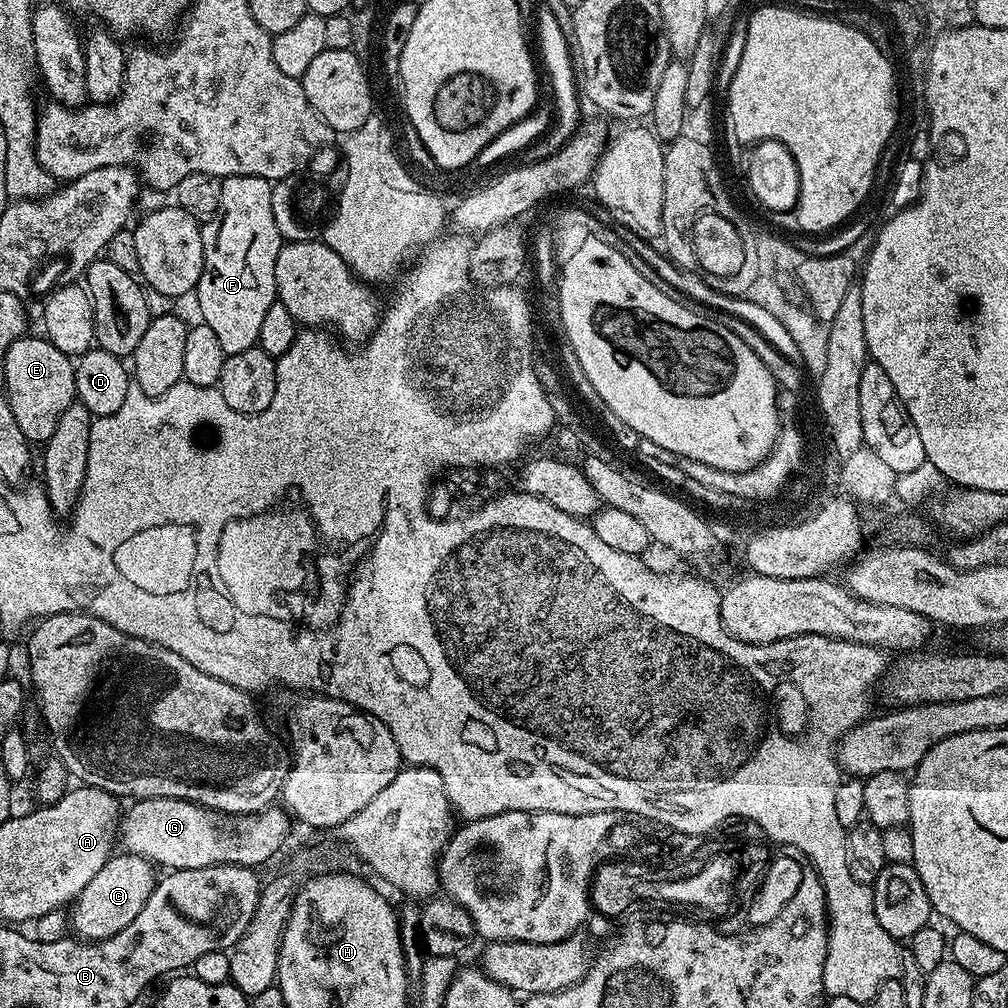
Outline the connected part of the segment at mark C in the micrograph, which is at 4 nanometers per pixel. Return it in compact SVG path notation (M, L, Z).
M114 854L90 878L86 885L86 890L76 897L72 912L72 928L77 937L85 942L93 940L105 940L118 930L126 930L134 918L142 911L142 906L146 906L146 898L156 889L158 879L157 869L146 858L141 856L130 856L127 854Z

